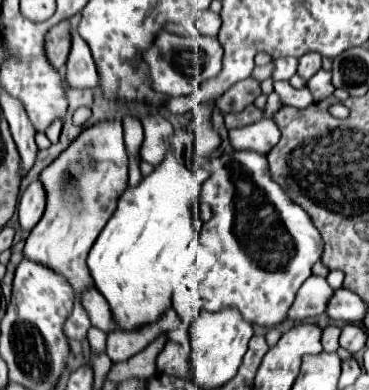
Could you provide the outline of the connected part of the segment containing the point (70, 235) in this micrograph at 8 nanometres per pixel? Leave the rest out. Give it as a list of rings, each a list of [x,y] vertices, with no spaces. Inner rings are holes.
[[[105,121],[83,129],[71,147],[43,169],[39,181],[47,191],[47,209],[41,221],[31,229],[23,253],[27,259],[39,261],[69,279],[77,293],[77,301],[65,323],[65,335],[69,339],[85,339],[91,323],[81,307],[81,293],[93,287],[85,259],[97,235],[115,213],[117,199],[127,189],[127,151],[123,145],[121,121]]]

